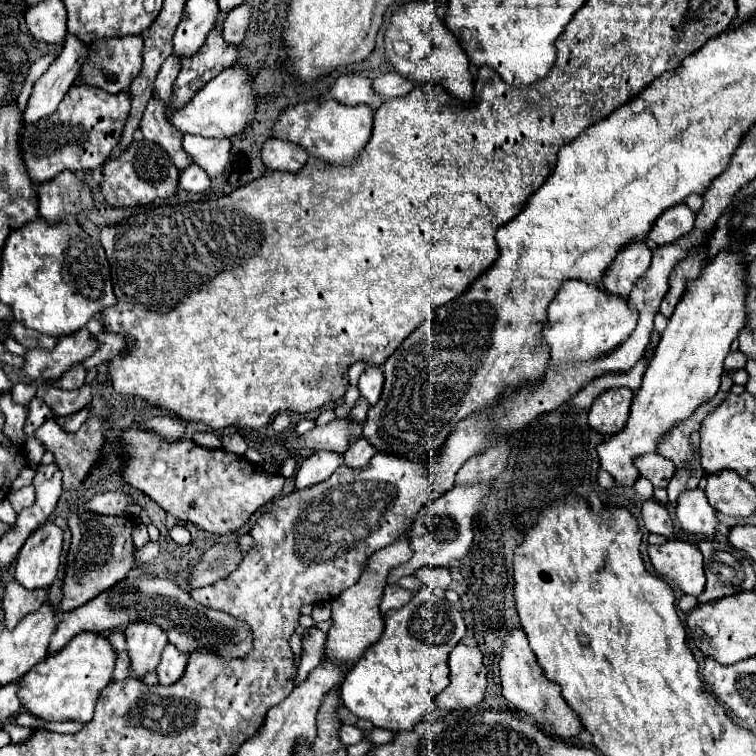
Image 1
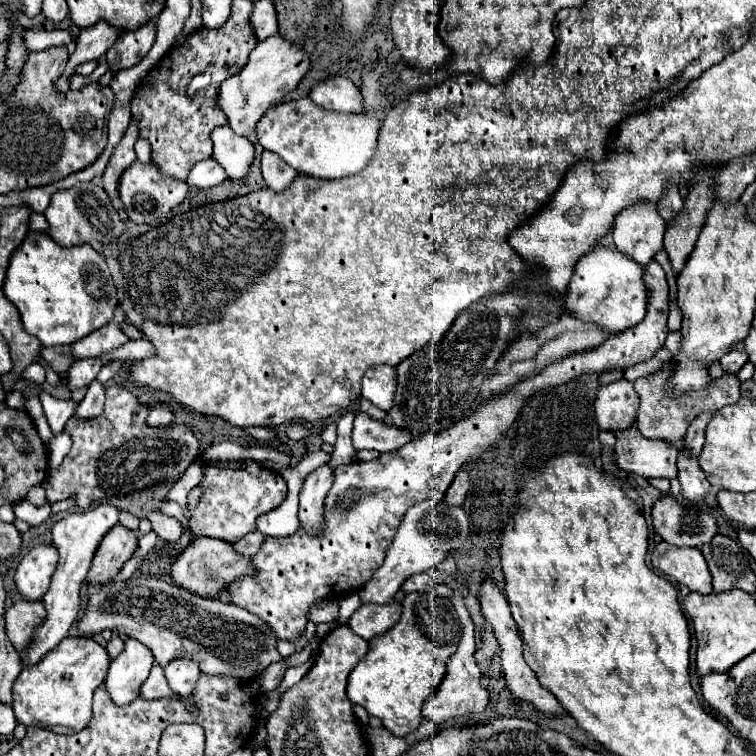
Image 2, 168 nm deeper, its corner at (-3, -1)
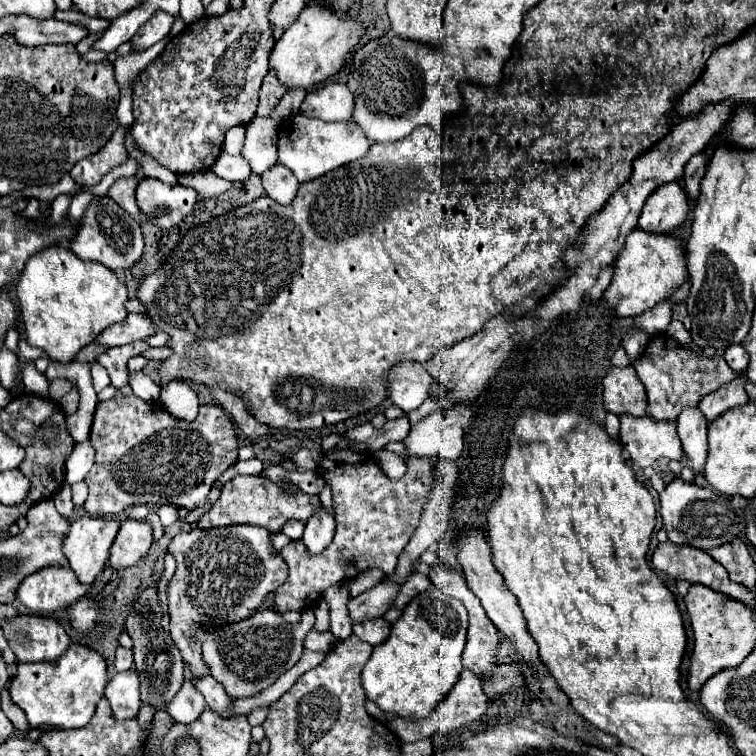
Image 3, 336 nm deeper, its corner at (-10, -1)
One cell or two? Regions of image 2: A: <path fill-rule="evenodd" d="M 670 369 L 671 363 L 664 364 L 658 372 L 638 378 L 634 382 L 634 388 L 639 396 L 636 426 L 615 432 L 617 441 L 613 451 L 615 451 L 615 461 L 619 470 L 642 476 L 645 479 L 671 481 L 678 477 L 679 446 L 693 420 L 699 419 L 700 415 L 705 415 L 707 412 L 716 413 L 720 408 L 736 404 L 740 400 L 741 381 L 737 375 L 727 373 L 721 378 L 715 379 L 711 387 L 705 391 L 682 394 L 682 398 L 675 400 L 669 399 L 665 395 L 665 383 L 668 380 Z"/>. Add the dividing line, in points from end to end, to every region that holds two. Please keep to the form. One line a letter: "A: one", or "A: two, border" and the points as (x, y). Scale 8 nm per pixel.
A: two, border (636, 426), (645, 437), (674, 443), (678, 446)

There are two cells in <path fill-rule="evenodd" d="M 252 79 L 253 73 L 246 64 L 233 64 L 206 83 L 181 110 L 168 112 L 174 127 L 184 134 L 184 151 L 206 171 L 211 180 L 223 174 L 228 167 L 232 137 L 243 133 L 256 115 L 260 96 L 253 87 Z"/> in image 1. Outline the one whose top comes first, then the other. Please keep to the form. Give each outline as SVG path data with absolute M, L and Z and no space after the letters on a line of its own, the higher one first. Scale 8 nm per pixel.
M233 64L206 83L181 110L169 111L168 117L182 134L232 139L243 133L256 115L260 96L252 79L253 73L246 64Z
M184 134L182 147L198 167L206 171L211 180L223 174L230 160L230 138L207 138Z

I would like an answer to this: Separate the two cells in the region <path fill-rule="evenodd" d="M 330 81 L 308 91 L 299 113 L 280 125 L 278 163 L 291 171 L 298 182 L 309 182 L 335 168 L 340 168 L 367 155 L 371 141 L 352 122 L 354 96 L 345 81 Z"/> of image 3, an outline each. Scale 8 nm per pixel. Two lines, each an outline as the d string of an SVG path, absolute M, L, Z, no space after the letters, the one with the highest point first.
M330 81L322 87L308 91L300 106L300 115L316 118L323 122L352 121L355 106L354 96L345 81Z
M300 113L280 125L278 163L291 171L298 182L309 182L335 168L340 168L367 155L371 141L360 131L359 125L348 122L323 122Z

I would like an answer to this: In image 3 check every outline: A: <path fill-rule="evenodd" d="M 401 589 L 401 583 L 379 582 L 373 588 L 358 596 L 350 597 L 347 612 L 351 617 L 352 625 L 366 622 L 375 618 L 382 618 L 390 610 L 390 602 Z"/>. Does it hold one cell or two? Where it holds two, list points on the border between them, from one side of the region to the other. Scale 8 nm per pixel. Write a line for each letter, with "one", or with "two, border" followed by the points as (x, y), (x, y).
A: one

